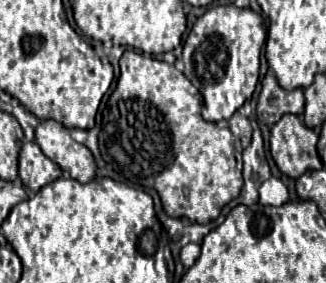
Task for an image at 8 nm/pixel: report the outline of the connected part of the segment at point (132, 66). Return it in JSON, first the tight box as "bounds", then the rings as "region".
{"bounds":[99,51,242,223],"region":[[[125,51],[117,87],[109,97],[109,117],[101,123],[99,149],[107,165],[139,187],[153,187],[169,217],[187,217],[195,223],[209,223],[221,215],[221,209],[241,193],[242,172],[235,167],[233,133],[227,126],[205,121],[201,117],[201,93],[173,65],[145,57],[137,51]]]}

